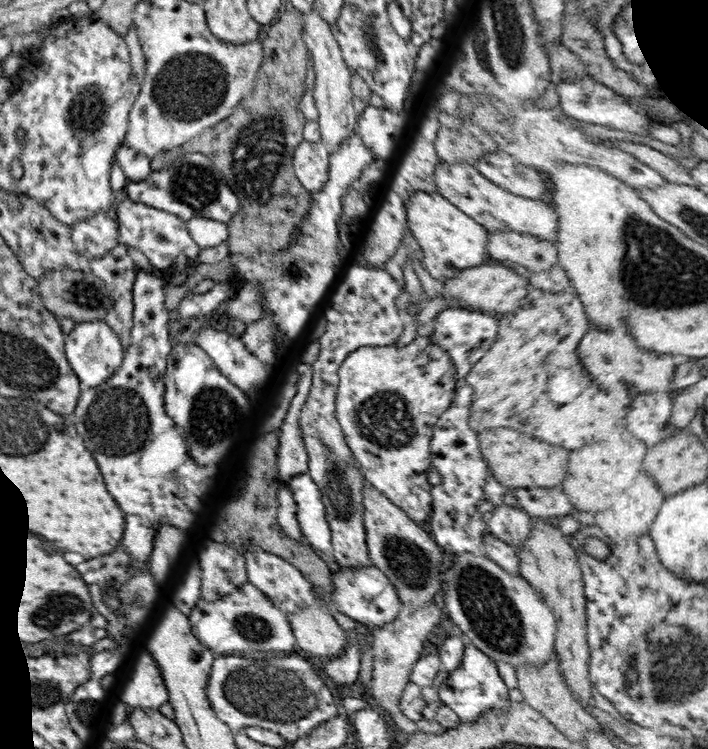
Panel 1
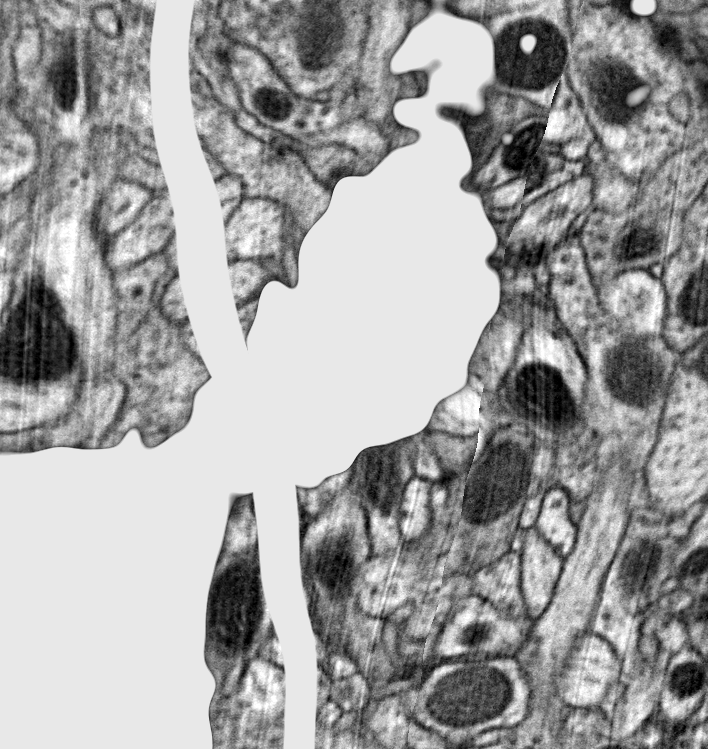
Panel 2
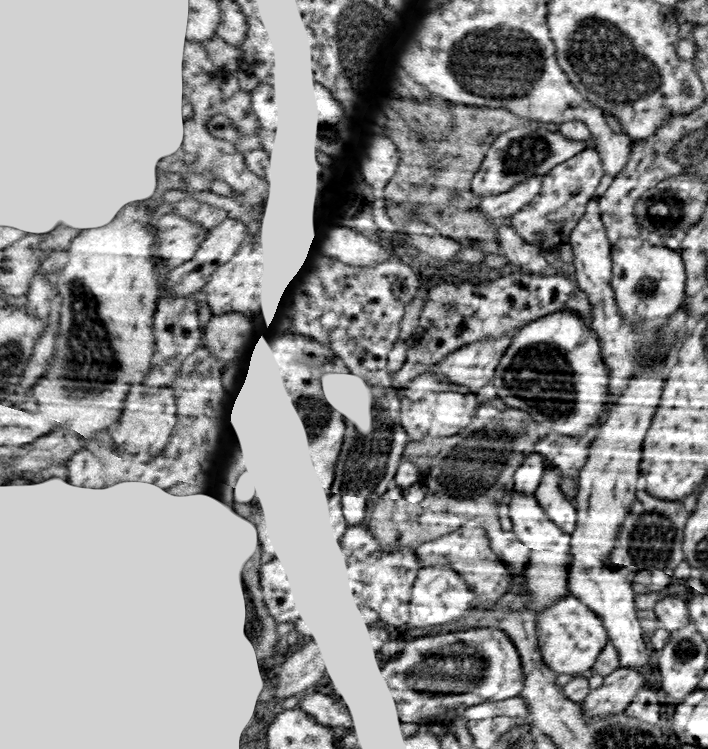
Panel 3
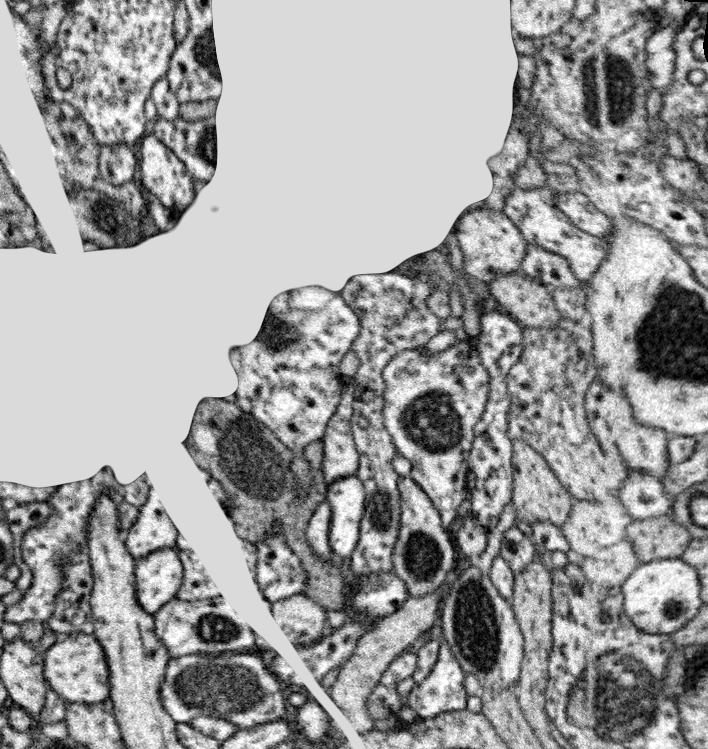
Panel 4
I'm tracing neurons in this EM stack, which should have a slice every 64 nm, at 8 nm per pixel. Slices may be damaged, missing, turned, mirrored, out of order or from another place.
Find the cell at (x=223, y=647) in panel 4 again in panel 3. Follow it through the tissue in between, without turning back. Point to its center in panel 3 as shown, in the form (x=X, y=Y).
(x=439, y=595)

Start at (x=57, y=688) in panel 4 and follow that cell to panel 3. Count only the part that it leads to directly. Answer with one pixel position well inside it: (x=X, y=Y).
(x=572, y=635)

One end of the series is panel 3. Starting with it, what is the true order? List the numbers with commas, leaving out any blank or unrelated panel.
3, 2, 1, 4

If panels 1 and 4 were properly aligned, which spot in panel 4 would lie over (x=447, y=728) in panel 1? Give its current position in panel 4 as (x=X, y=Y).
(x=408, y=729)

